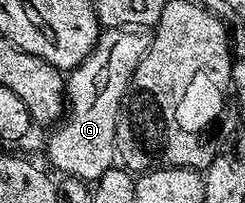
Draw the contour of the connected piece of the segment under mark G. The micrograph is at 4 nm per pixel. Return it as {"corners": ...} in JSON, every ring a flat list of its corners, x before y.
{"corners":[[104,29,100,37,96,41,90,55,79,65,78,68,71,70,66,77,66,112,62,120,51,130,52,133,48,137,48,157,52,160,51,168,53,170,61,169,61,174,69,177,78,177,81,181,94,183,103,175,107,169,113,168,114,162,117,160,118,154,116,151,116,128,118,127,118,119,120,118,120,108,124,105,124,96,128,93,128,85,132,81,134,71,138,67,138,63,142,63,144,56,148,54,148,48,152,42,152,37,147,32,137,31,134,29]]}

